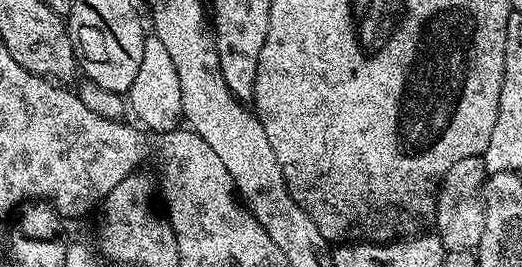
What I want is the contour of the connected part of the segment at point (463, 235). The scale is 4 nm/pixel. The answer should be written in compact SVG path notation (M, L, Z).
M469 156L465 160L457 160L457 164L449 168L449 172L440 182L439 199L435 202L433 230L439 235L444 251L478 251L481 235L485 232L483 186L487 183L488 177L482 157Z

